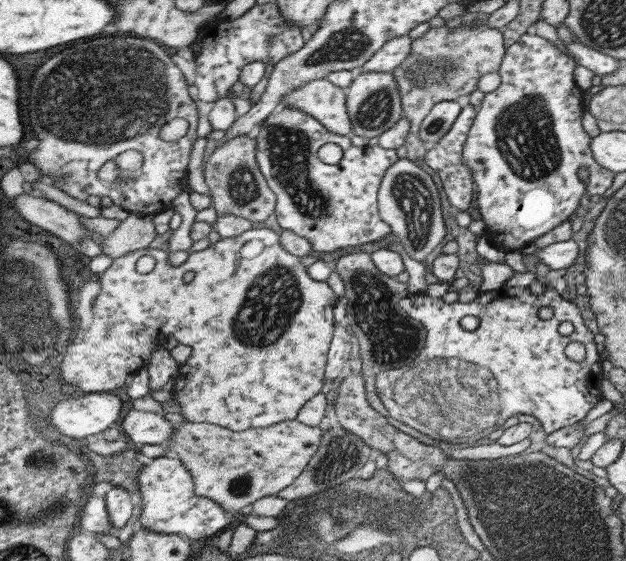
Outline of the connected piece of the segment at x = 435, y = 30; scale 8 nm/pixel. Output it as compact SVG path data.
M486 24L460 25L454 30L448 30L445 25L430 27L420 38L412 41L411 52L404 63L390 73L397 83L409 133L416 135L420 123L437 101L450 101L468 95L477 89L476 83L484 73L497 71L505 54L505 45L501 29L490 28Z

